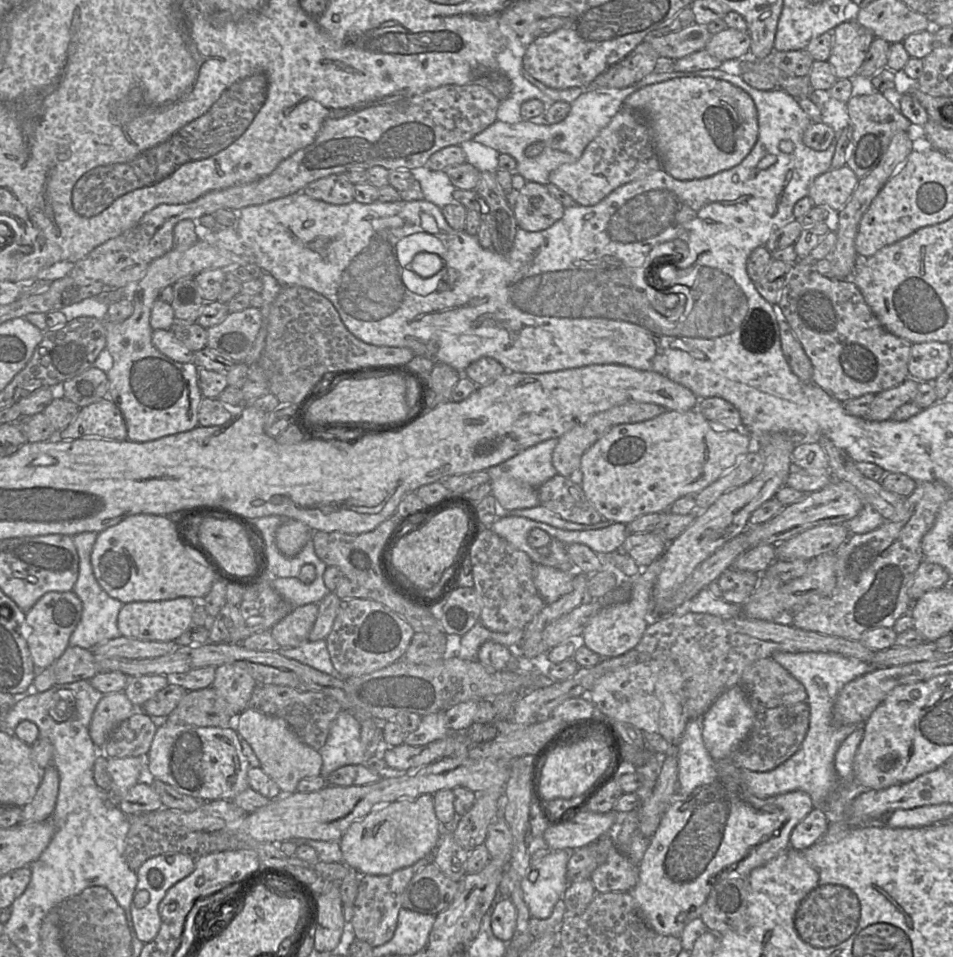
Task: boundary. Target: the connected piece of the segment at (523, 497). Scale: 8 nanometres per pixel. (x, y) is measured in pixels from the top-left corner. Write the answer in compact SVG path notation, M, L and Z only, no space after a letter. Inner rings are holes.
M548 439L486 469L490 476L491 495L504 510L511 511L540 505L538 488L558 474L552 463L552 454L557 443L558 439Z

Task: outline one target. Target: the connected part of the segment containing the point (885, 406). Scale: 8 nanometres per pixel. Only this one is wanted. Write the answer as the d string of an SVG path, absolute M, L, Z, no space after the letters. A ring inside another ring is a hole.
M909 377L900 385L876 394L870 410L863 418L872 421L890 419L895 410L903 404L911 402L919 383L916 379Z

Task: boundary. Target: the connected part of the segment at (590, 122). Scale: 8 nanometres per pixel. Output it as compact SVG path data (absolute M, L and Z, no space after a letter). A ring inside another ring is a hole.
M633 85L622 89L586 89L570 106L564 120L555 124L534 124L529 120L505 123L496 120L477 134L473 141L508 154L516 160L516 173L526 181L547 185L550 173L559 166L576 162L587 145L609 124L624 100L637 91Z

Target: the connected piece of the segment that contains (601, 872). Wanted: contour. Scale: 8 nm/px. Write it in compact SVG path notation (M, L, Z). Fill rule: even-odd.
M616 846L608 852L606 861L590 875L596 893L631 891L638 882L639 865L634 864Z

